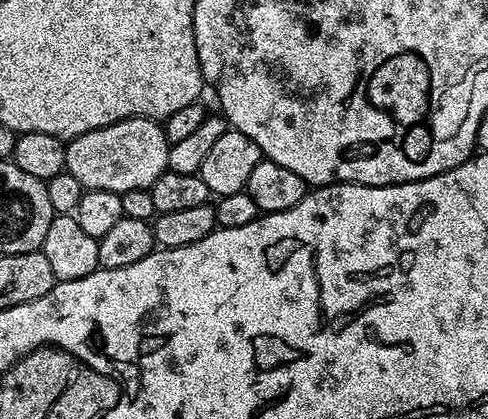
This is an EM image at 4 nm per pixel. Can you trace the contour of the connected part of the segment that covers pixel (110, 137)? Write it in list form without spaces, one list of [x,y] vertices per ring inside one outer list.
[[[135,116],[67,141],[64,166],[70,175],[78,178],[85,190],[97,188],[122,193],[139,188],[151,189],[152,183],[168,171],[169,147],[164,129],[157,121]]]

